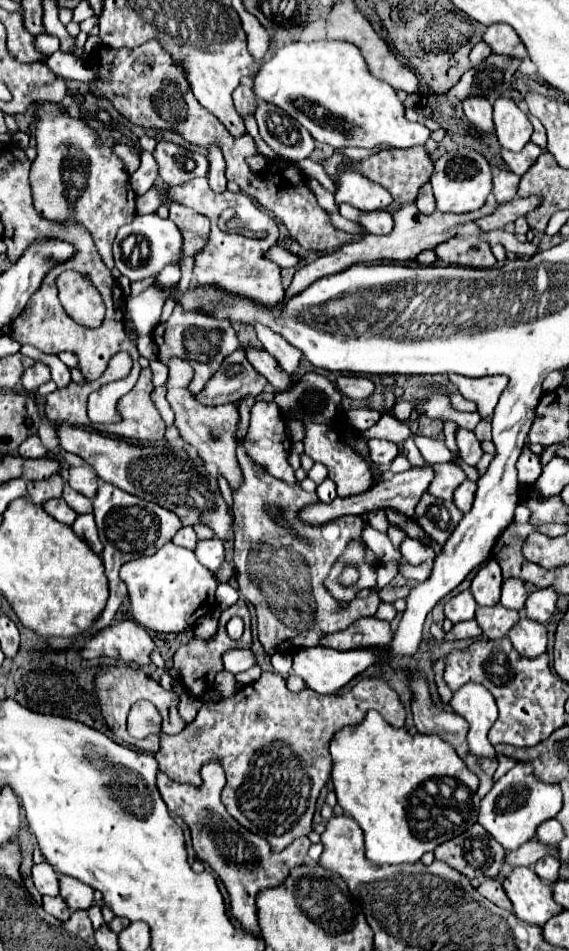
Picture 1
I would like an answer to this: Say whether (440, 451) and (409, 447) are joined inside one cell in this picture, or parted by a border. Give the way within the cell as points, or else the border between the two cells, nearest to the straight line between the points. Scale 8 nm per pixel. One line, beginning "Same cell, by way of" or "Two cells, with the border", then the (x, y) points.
Two cells, with the border (412, 438), (427, 464)

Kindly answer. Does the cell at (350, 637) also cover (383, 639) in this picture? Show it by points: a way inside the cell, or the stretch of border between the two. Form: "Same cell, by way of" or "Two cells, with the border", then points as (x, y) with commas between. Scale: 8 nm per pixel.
Same cell, by way of (351, 632), (360, 628)

